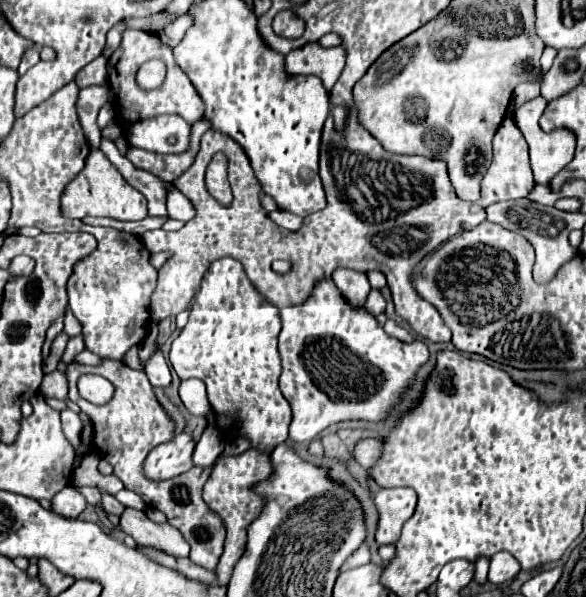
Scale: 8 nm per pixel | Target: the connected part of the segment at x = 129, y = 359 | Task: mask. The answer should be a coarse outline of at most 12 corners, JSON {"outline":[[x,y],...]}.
{"outline":[[138,346],[130,348],[123,361],[136,370],[144,370],[139,360]]}

